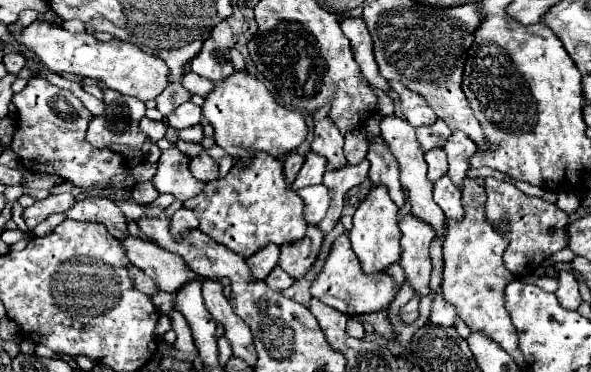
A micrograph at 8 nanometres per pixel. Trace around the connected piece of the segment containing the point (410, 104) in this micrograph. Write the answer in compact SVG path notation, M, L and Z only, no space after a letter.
M390 82L390 88L400 94L402 114L412 126L424 126L436 122L434 110L428 106L428 102L424 102L424 98L420 98L420 94L408 90L402 82Z

